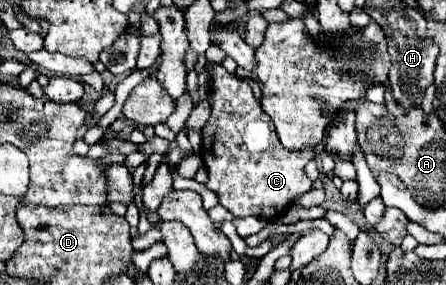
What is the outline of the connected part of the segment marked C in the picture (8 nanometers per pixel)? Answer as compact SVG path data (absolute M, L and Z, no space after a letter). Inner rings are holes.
M206 63L204 71L210 75L210 103L212 113L202 127L202 161L208 171L206 187L218 195L218 203L236 217L280 217L290 201L310 191L312 181L304 173L304 165L314 159L314 149L300 151L284 149L272 129L272 121L260 109L248 83L230 75L222 65Z

